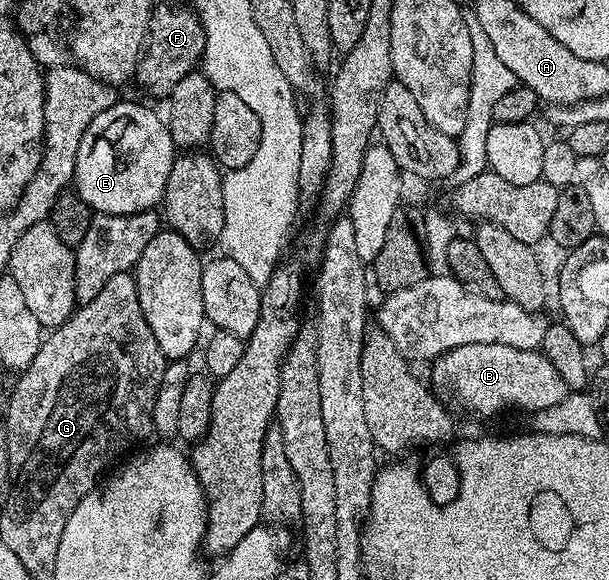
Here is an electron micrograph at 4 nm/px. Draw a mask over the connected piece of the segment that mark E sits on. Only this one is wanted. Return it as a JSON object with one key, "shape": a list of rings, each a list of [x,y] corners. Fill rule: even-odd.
{"shape":[[[118,100],[106,112],[98,112],[78,144],[78,160],[74,168],[74,193],[97,214],[137,214],[159,207],[164,200],[166,180],[174,157],[172,137],[165,119],[148,106]]]}

